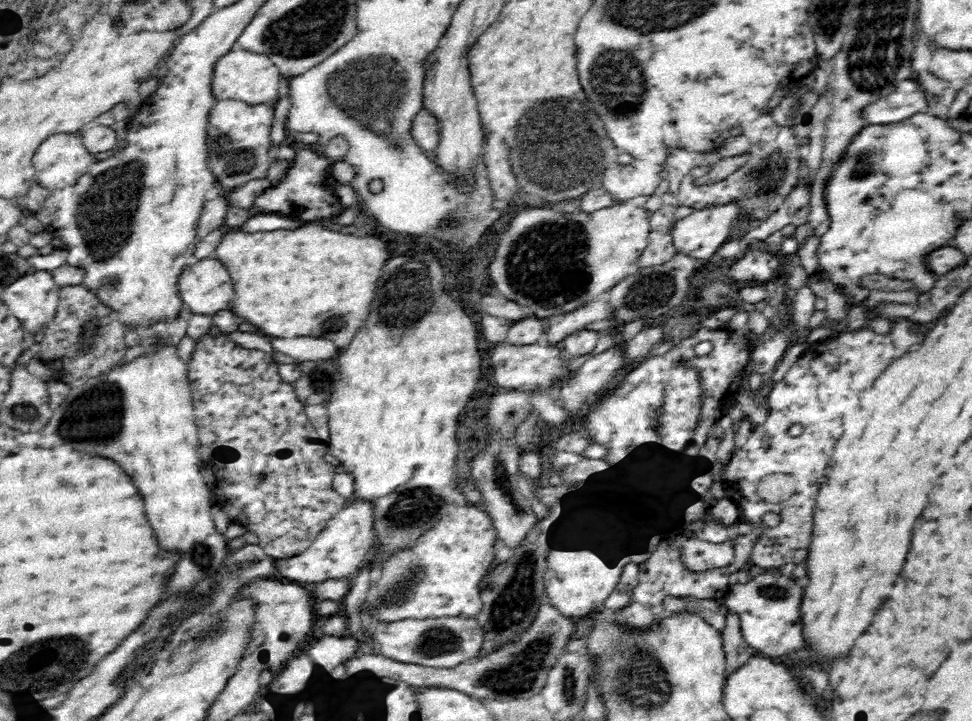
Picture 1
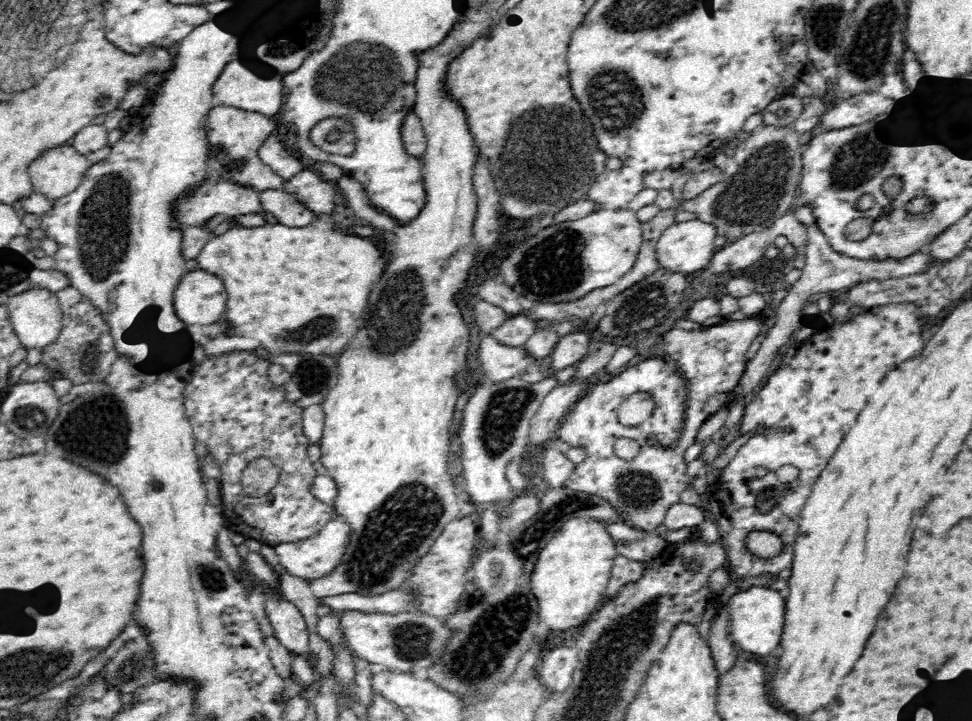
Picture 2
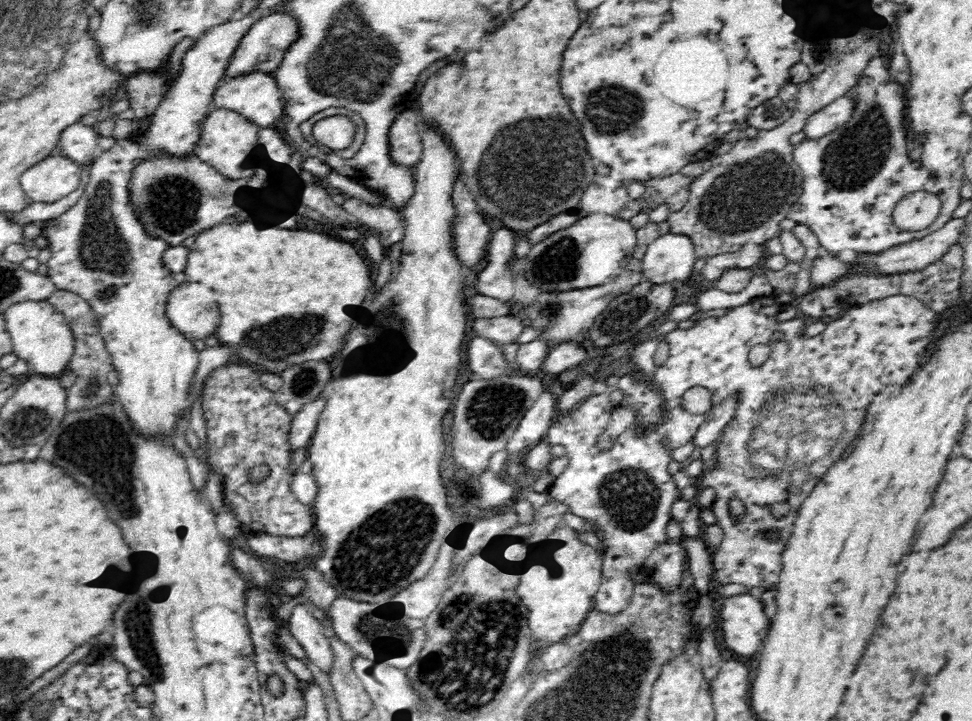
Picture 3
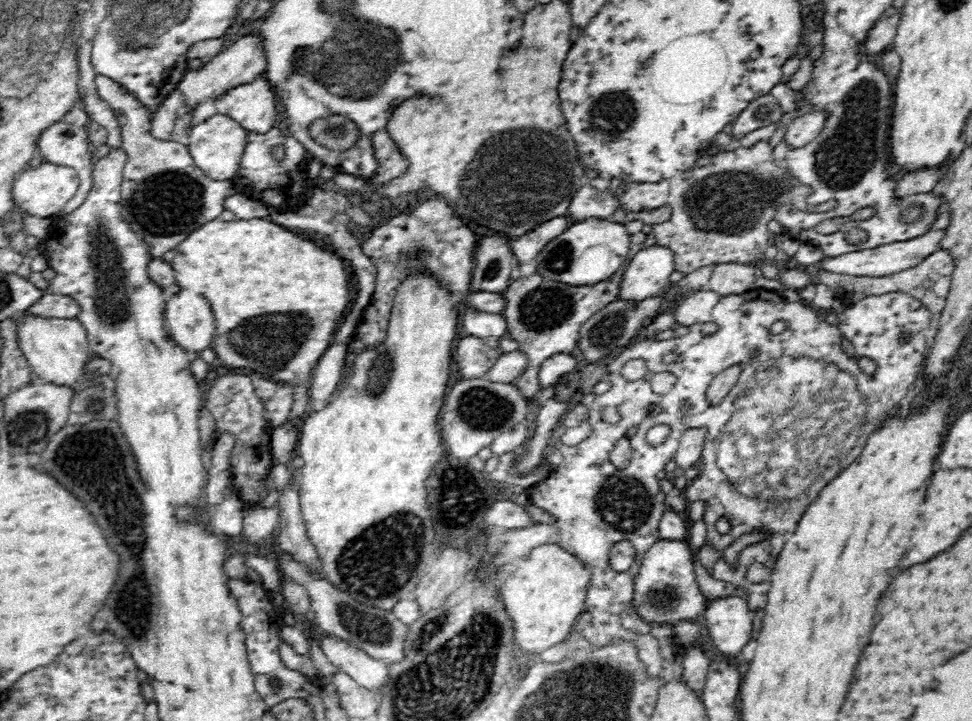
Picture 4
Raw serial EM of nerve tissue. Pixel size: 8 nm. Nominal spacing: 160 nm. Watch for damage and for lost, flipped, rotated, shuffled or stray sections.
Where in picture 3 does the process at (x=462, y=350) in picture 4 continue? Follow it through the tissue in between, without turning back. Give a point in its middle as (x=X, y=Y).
(x=487, y=359)

